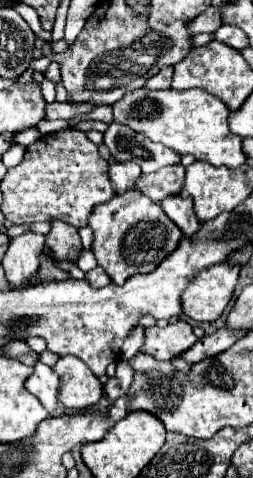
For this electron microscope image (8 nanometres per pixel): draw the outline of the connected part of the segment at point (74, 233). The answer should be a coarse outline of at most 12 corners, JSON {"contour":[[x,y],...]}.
{"contour":[[48,221],[46,247],[56,263],[76,263],[82,251],[78,229]]}

